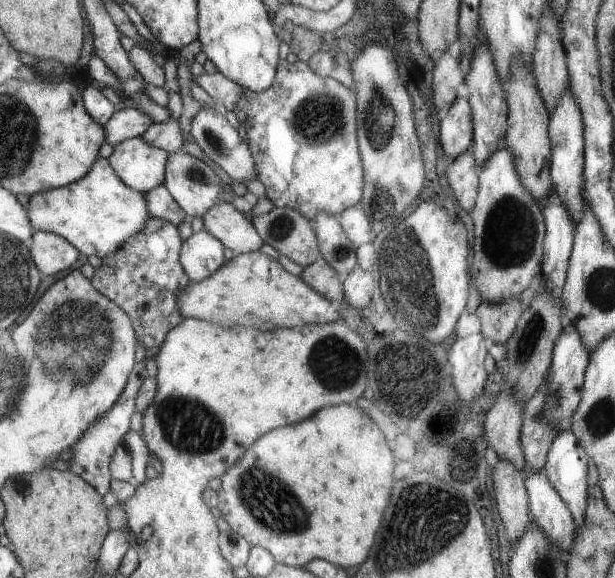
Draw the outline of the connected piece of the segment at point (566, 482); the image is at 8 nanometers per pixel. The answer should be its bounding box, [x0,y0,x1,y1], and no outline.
[543,430,590,533]

